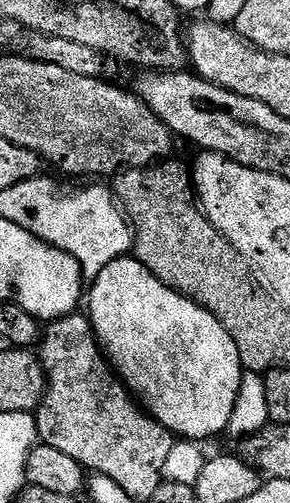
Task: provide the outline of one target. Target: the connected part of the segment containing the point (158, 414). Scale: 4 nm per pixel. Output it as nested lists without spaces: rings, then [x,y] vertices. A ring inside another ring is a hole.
[[[124,257],[105,265],[105,269],[101,269],[99,276],[90,284],[89,299],[90,295],[89,318],[95,327],[95,336],[99,339],[112,368],[123,380],[127,390],[142,404],[147,414],[154,417],[162,427],[168,427],[172,435],[182,437],[187,441],[204,441],[203,439],[211,439],[214,435],[224,434],[233,417],[233,405],[237,405],[237,393],[241,389],[241,381],[245,372],[241,357],[237,353],[237,345],[233,341],[233,337],[229,337],[229,333],[221,325],[221,321],[217,321],[217,317],[213,317],[213,313],[209,313],[200,303],[194,303],[191,299],[184,297],[181,292],[169,289],[134,257]]]

